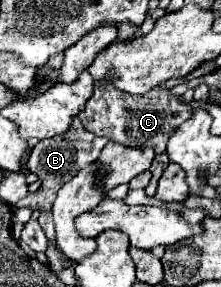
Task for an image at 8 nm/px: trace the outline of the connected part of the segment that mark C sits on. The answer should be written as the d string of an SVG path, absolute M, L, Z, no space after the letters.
M95 86L93 96L87 100L85 110L79 114L81 124L85 130L105 136L107 140L125 144L125 146L153 146L155 154L163 154L169 136L191 116L193 108L203 106L205 102L181 102L179 98L171 96L167 88L153 88L149 94L133 96L125 94L123 90L115 90L115 86Z

